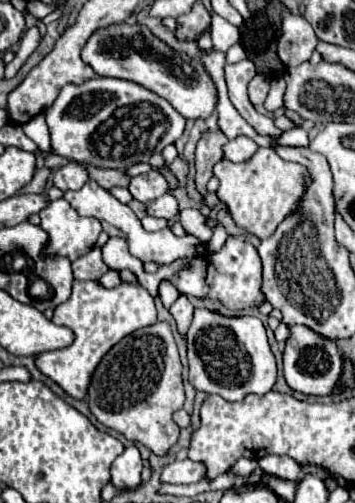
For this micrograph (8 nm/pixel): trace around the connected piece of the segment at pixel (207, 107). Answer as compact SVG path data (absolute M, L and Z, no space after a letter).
M111 24L99 28L87 40L85 62L99 74L121 80L137 82L161 98L169 100L171 106L185 118L209 118L217 106L217 88L203 64L189 58L185 52L173 52L161 40L157 40L145 26Z

